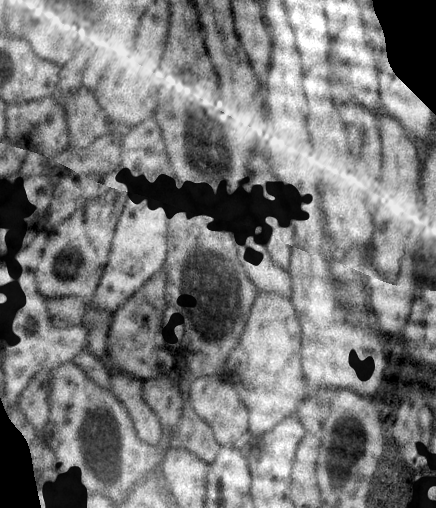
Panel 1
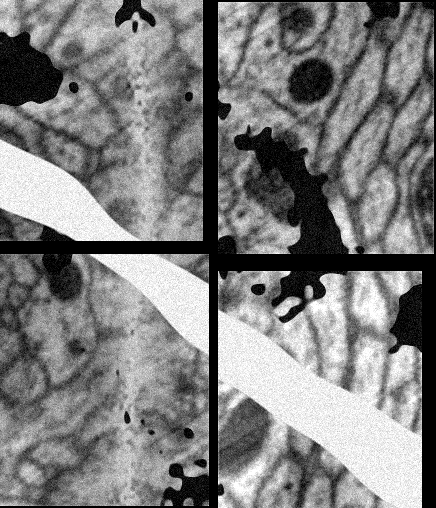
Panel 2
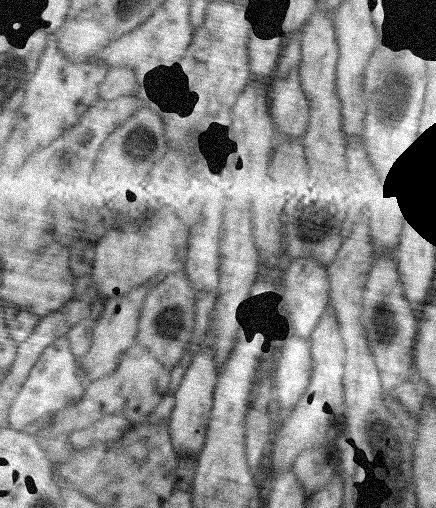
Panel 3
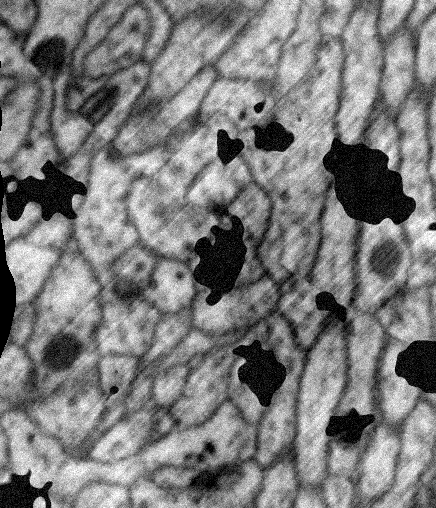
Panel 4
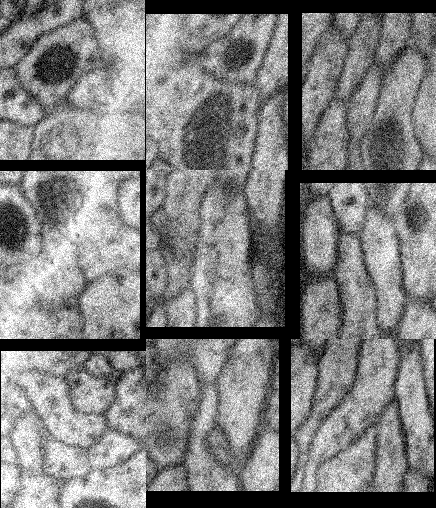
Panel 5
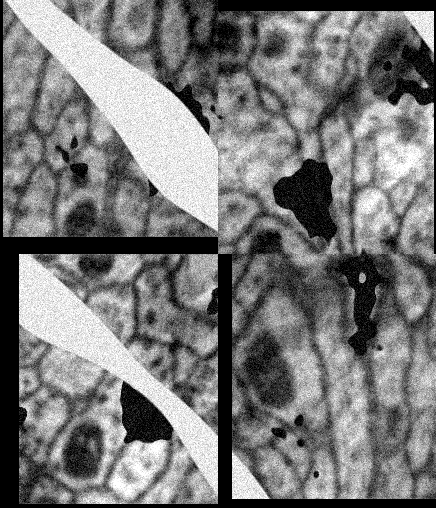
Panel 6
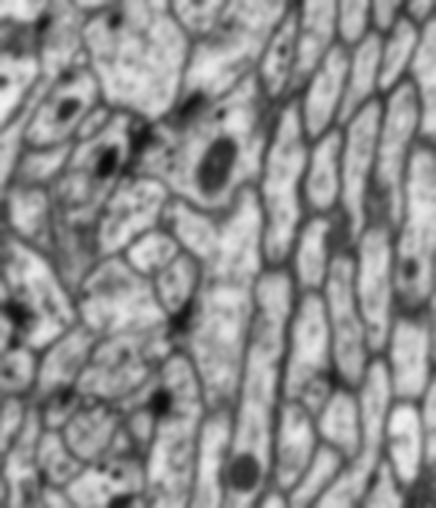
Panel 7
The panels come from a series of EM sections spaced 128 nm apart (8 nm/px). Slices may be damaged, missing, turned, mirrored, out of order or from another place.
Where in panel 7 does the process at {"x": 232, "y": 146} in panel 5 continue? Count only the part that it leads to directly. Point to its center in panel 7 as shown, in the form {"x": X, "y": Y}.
{"x": 207, "y": 161}

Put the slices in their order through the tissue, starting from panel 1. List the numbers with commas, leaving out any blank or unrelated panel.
1, 6, 3, 4, 7, 5, 2

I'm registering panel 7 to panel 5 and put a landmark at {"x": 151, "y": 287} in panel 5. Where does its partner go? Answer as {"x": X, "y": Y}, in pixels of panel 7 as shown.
{"x": 156, "y": 356}

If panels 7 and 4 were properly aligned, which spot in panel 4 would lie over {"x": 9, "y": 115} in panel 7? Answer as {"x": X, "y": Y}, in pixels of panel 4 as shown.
{"x": 76, "y": 53}

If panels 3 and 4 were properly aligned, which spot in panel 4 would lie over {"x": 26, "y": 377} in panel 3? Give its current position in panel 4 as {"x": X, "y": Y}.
{"x": 119, "y": 422}

